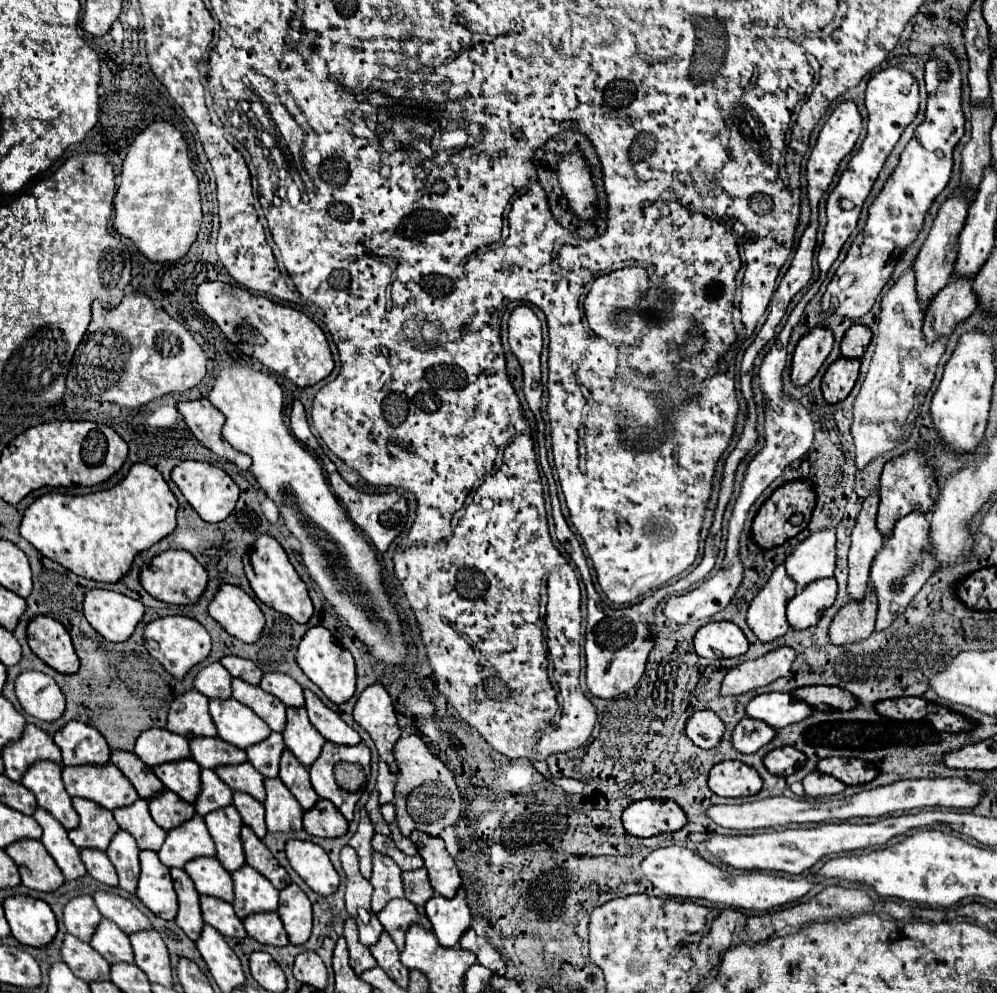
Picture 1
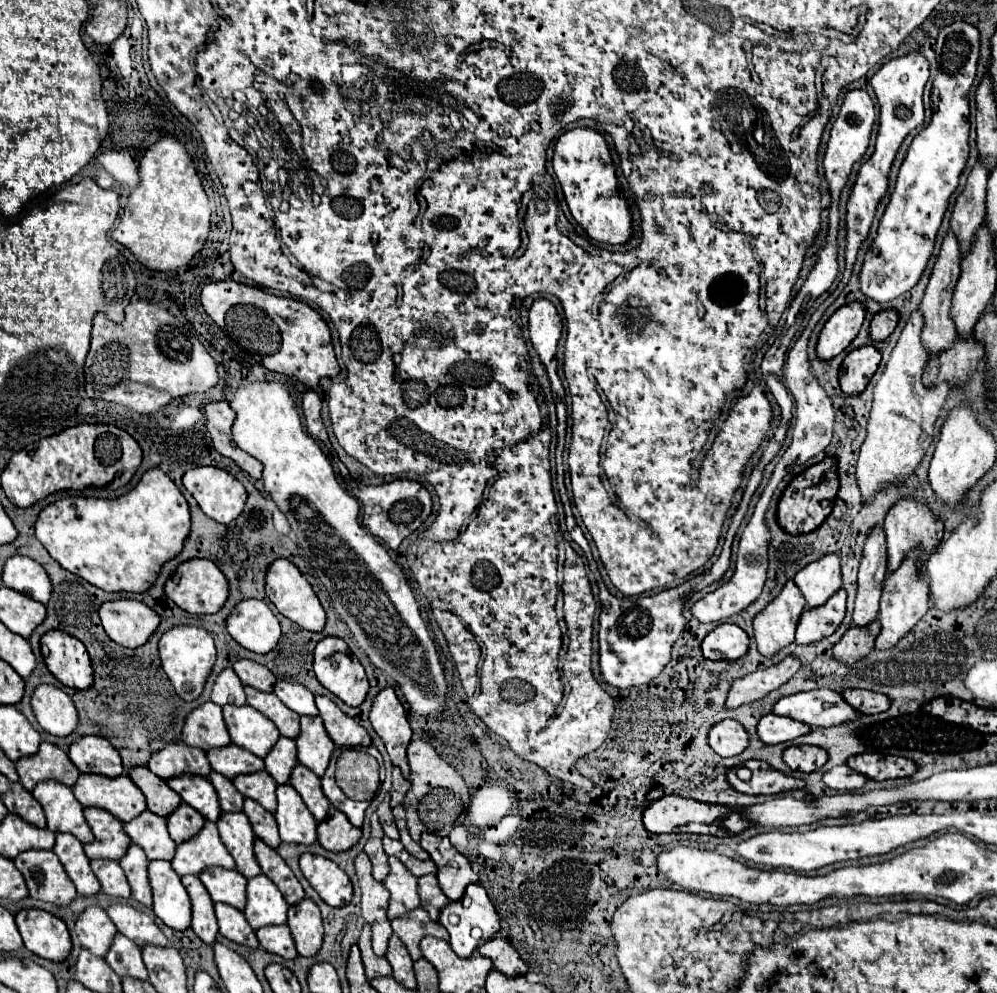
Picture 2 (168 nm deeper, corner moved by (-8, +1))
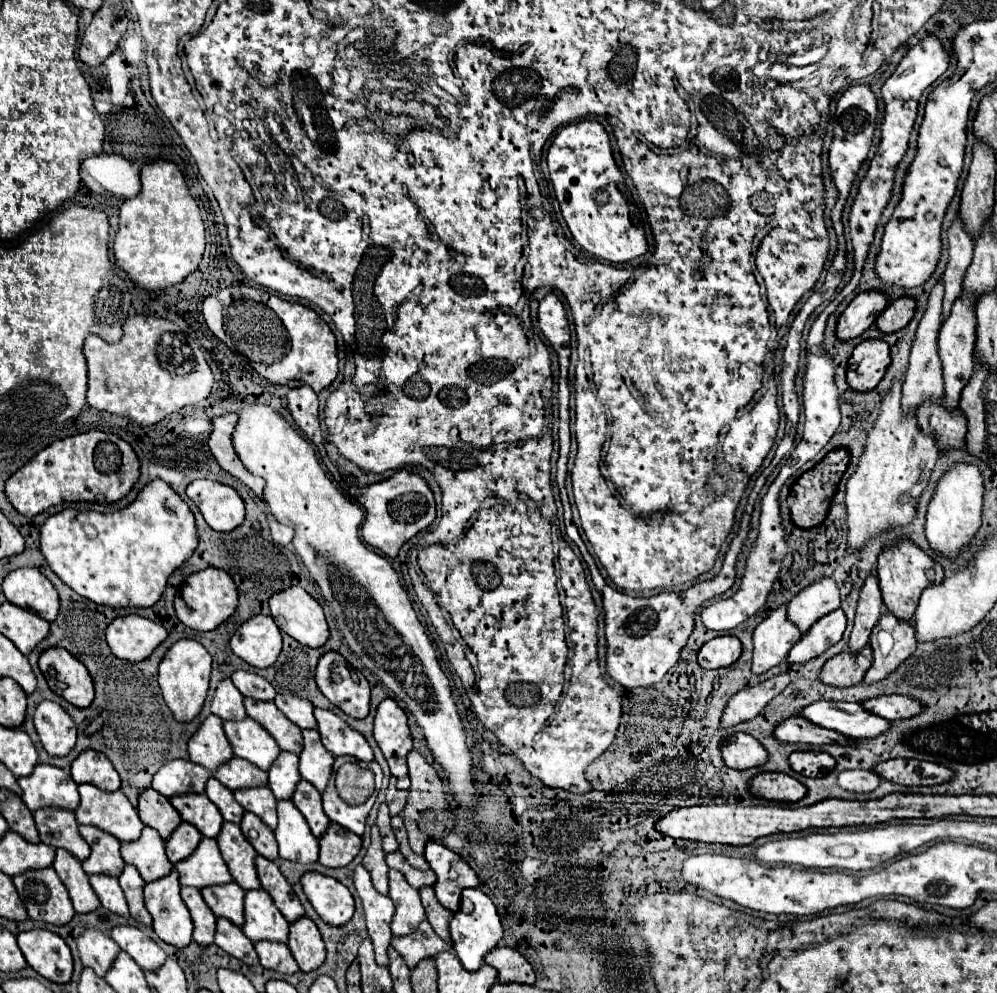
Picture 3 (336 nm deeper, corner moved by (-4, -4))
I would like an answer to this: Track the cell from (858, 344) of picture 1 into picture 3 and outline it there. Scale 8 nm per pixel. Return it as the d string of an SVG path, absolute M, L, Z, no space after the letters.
M899 298L895 302L891 302L875 320L875 326L879 332L883 334L893 334L901 328L907 326L907 322L911 320L915 312L915 300L911 298Z

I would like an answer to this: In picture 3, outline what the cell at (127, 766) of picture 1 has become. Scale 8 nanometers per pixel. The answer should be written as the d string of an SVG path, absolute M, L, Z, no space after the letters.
M153 788L141 790L137 810L139 810L143 824L155 828L165 840L181 824L179 812L175 812L171 802L165 796L161 796L159 792L155 792Z

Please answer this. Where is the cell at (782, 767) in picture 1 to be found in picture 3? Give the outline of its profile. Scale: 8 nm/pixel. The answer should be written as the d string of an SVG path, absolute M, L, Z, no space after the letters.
M793 752L789 764L797 774L803 776L825 776L835 768L835 760L825 752Z

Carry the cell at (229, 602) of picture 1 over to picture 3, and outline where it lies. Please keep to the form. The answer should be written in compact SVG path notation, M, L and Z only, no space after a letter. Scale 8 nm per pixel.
M253 616L243 622L229 640L231 650L257 668L275 664L281 652L281 632L271 616Z

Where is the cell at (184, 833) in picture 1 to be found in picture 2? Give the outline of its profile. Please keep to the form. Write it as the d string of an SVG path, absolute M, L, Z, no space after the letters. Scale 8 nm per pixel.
M207 821L205 827L189 841L177 847L175 859L171 861L173 869L183 875L199 875L207 867L223 867L235 869L233 857L227 853L223 841L219 839L219 831L215 823Z

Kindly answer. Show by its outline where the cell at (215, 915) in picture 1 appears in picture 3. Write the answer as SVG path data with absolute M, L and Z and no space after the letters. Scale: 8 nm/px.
M217 918L215 944L245 964L259 964L253 942L247 940L247 936L241 932L241 928L235 926L233 922L229 922L227 918Z

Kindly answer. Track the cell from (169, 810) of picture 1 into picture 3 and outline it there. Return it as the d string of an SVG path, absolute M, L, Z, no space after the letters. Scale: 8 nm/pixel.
M181 822L179 828L167 838L167 856L171 862L177 862L177 860L183 860L187 858L195 846L199 844L201 840L201 832L187 824L187 822Z

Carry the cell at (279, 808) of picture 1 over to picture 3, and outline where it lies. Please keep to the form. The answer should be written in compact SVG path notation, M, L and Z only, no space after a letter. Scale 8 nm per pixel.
M277 800L277 814L279 824L275 828L275 838L279 844L279 856L303 864L317 862L319 844L295 804L291 800Z

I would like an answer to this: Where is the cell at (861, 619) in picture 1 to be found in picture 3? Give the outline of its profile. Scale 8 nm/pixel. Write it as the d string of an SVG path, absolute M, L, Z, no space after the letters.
M865 646L857 654L851 654L849 650L839 652L825 662L819 678L825 684L841 686L841 688L847 688L851 684L859 684L867 672L867 668L871 666L871 660L873 660L871 646Z

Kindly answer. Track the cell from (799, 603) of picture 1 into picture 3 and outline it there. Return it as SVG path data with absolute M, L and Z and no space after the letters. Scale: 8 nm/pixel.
M841 608L829 612L827 616L819 618L791 648L787 662L791 664L805 664L811 658L823 654L829 646L837 644L845 630L845 614Z

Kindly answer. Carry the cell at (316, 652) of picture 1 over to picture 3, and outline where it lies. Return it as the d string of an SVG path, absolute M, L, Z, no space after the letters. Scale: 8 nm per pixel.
M325 652L319 658L315 680L323 696L347 716L365 718L369 714L369 682L339 652Z

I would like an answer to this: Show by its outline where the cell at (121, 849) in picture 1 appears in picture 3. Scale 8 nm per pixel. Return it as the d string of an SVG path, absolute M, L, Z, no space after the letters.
M131 864L125 866L123 874L119 876L119 884L121 884L123 892L125 892L131 918L135 918L137 922L141 922L145 926L151 926L151 914L147 912L145 900L143 900L145 880L139 876L139 872L135 872L135 866L131 866Z

